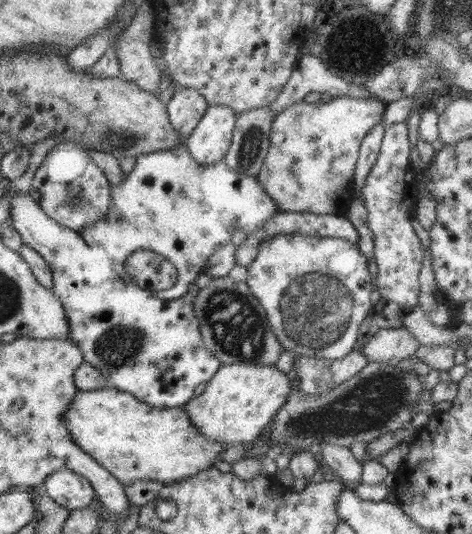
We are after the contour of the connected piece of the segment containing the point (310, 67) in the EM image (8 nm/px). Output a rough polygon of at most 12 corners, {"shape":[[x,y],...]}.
{"shape":[[308,53],[280,95],[276,115],[308,93],[380,100],[362,85],[333,75],[319,56]]}

